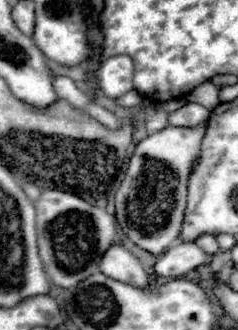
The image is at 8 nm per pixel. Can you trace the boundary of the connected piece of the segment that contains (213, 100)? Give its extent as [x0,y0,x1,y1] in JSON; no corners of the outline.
[188,82,220,110]

